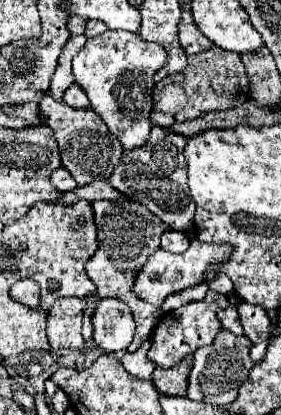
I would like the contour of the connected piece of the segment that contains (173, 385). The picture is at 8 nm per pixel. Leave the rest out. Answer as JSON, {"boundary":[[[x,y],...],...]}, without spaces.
{"boundary":[[[186,356],[186,360],[182,360],[182,364],[176,364],[174,368],[168,370],[156,368],[152,382],[164,396],[186,396],[190,368],[192,368],[192,356]]]}

